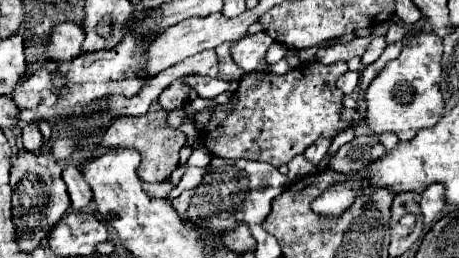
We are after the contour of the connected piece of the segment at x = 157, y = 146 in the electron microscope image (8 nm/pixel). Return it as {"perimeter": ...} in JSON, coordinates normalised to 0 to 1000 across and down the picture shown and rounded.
{"perimeter":[[[336,391],[336,407],[327,407],[327,430],[309,453],[257,453],[231,500],[218,562],[240,570],[240,578],[261,578],[261,570],[296,578],[309,601],[301,686],[309,702],[357,702],[388,647],[388,616],[392,616],[388,585],[405,554],[405,523],[392,500],[370,500],[362,484],[362,453],[366,453],[366,430],[357,430],[344,407],[344,391]]]}

